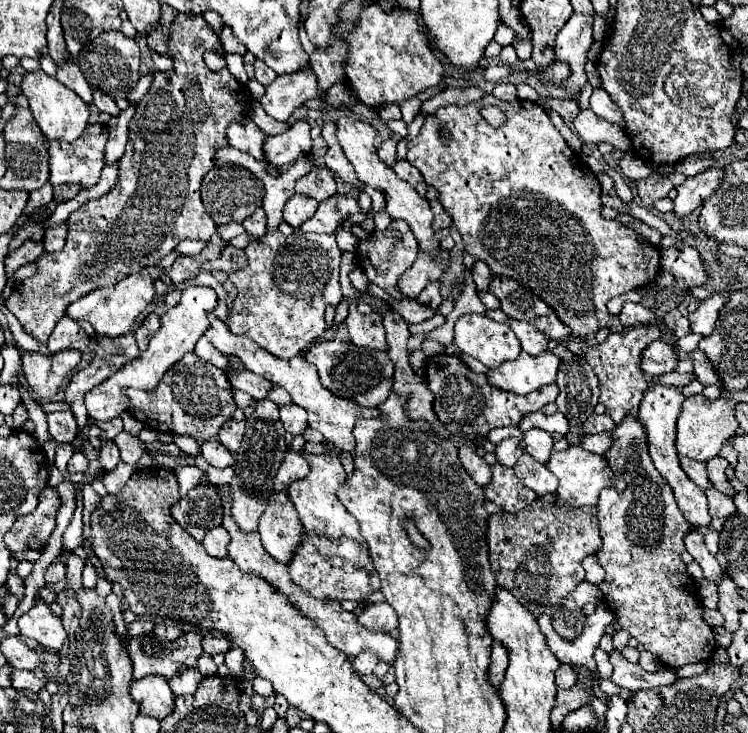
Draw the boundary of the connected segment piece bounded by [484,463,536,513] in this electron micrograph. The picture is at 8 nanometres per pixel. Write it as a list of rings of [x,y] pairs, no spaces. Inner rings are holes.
[[[498,463],[492,465],[492,481],[484,487],[484,493],[488,501],[492,501],[508,513],[518,513],[536,499],[536,493],[524,487],[520,479],[512,473],[512,469],[502,467]]]

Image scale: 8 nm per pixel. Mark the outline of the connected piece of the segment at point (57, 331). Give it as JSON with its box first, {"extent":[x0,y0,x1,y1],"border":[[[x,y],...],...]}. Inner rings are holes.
{"extent":[48,315,88,353],"border":[[[64,315],[56,323],[56,327],[54,327],[54,331],[52,331],[50,339],[48,339],[48,349],[52,353],[56,353],[56,351],[62,351],[62,349],[86,351],[86,347],[88,347],[88,335],[86,335],[86,331],[74,319]]]}

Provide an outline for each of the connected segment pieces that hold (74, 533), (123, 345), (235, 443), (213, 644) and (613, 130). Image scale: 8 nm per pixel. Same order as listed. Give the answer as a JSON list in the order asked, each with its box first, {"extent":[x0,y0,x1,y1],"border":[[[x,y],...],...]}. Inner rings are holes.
[{"extent":[64,489,83,551],"border":[[[78,489],[78,494],[76,494],[76,513],[74,513],[74,517],[72,517],[72,523],[68,525],[68,529],[64,531],[64,547],[68,549],[68,551],[74,551],[76,547],[80,547],[80,537],[82,537],[82,517],[83,517],[83,499],[82,495],[80,495],[80,489]]]},{"extent":[64,335,140,429],"border":[[[122,335],[122,337],[96,337],[98,339],[98,349],[94,359],[90,361],[88,367],[80,369],[68,383],[66,387],[66,397],[64,401],[70,405],[78,429],[82,429],[88,421],[88,413],[84,407],[84,393],[108,379],[112,373],[116,373],[124,363],[132,361],[138,357],[140,349],[134,341],[134,335]]]},{"extent":[220,419,244,453],"border":[[[228,419],[222,429],[220,429],[220,441],[222,445],[230,451],[230,453],[236,453],[236,449],[240,447],[240,441],[242,441],[242,435],[244,435],[244,421],[234,421],[234,419]]]},{"extent":[202,631,232,657],"border":[[[208,631],[202,639],[202,647],[204,647],[204,653],[214,657],[216,653],[226,653],[232,643],[224,637],[224,633],[216,633],[216,631]]]},{"extent":[572,109,632,151],"border":[[[590,109],[580,111],[578,117],[572,123],[574,123],[576,135],[584,143],[600,143],[600,141],[606,141],[606,143],[614,145],[620,151],[630,151],[632,149],[630,147],[630,139],[626,135],[626,131],[620,129],[620,125],[612,125],[610,121],[604,121],[602,117],[598,117]]]}]

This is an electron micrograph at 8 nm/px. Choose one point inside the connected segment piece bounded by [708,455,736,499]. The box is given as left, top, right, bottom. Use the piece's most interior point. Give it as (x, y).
(716, 467)

